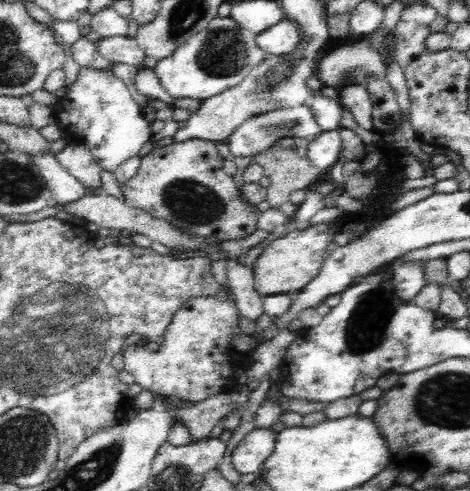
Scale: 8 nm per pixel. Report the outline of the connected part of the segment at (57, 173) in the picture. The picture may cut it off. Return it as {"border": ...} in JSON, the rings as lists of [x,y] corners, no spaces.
{"border":[[[54,154],[32,155],[30,158],[38,165],[40,176],[46,180],[47,187],[57,202],[71,203],[80,200],[86,194],[84,185],[58,163]]]}

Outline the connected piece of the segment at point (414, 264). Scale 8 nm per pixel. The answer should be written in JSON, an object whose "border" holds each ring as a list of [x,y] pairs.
{"border":[[[396,259],[390,264],[392,275],[392,287],[396,297],[400,297],[406,303],[412,302],[420,289],[427,283],[424,275],[424,264],[426,260]]]}

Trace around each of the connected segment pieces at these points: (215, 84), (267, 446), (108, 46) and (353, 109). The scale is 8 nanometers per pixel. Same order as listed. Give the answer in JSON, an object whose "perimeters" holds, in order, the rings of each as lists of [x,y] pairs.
{"perimeters":[[[[216,16],[207,27],[178,46],[170,56],[159,60],[153,70],[164,90],[174,99],[190,98],[202,102],[240,84],[266,56],[252,31],[242,28],[230,16]]],[[[254,428],[233,449],[233,467],[241,474],[260,473],[261,465],[273,448],[275,434],[268,428]]],[[[115,36],[100,38],[98,42],[94,42],[94,45],[98,52],[111,63],[131,64],[141,71],[146,70],[146,67],[144,67],[146,51],[142,50],[132,37]]],[[[350,85],[340,89],[340,102],[342,106],[352,113],[354,121],[360,128],[375,131],[373,124],[373,104],[371,102],[367,86]]]]}

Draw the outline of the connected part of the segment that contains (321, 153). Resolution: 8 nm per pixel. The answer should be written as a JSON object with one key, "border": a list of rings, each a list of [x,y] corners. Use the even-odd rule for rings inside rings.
{"border":[[[339,129],[324,131],[309,143],[307,156],[320,172],[329,172],[341,158],[345,148],[345,134]]]}

